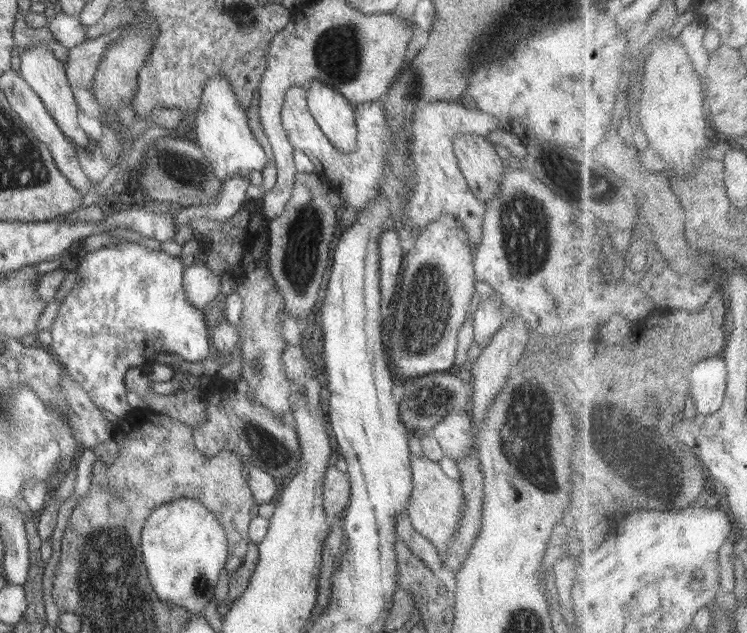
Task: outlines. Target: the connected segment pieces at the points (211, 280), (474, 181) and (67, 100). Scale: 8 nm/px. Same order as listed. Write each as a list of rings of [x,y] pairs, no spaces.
[[[204,260],[186,266],[183,274],[184,291],[189,303],[203,310],[216,298],[222,287],[221,276],[216,276],[206,266]]]
[[[476,133],[457,135],[453,139],[453,151],[474,196],[484,204],[494,199],[500,192],[508,161],[498,156],[486,137]]]
[[[43,44],[29,46],[21,56],[20,64],[19,76],[42,99],[47,111],[52,115],[52,118],[56,121],[64,136],[66,136],[73,146],[80,146],[80,148],[85,149],[92,147],[92,141],[78,123],[78,113],[80,110],[75,101],[67,74],[65,73],[65,65],[54,56],[53,50]]]

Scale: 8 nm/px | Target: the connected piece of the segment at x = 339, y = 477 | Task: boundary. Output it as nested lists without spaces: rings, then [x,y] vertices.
[[[329,466],[322,483],[322,497],[325,513],[333,518],[342,515],[350,499],[349,476],[346,471]]]

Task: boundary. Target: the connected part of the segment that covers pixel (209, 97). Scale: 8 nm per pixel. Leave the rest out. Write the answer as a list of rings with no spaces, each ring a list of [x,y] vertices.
[[[215,74],[205,84],[200,102],[194,118],[197,145],[212,165],[216,178],[225,181],[238,175],[249,180],[251,170],[262,171],[268,164],[268,156],[252,135],[246,110],[237,103],[237,98],[230,83],[225,79],[225,74]]]

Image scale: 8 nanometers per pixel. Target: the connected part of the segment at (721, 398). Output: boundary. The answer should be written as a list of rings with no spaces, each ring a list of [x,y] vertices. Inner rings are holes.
[[[723,356],[704,360],[692,374],[692,394],[698,400],[700,414],[722,410],[729,389],[729,366]]]

